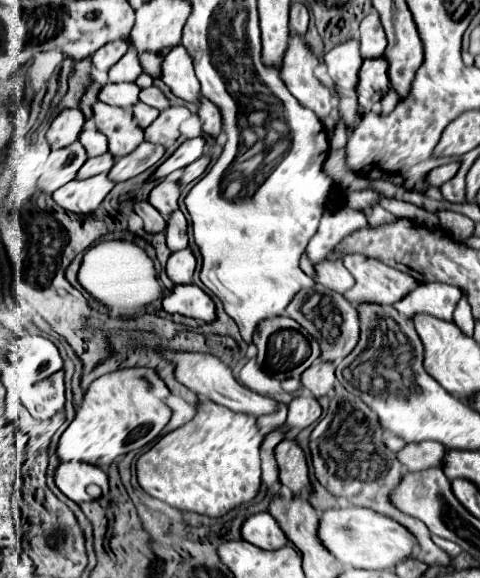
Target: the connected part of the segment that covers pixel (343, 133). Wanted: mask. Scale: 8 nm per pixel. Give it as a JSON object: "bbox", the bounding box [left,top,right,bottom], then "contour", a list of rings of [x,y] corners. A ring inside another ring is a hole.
{"bbox":[330,119,350,149],"contour":[[[337,119],[333,135],[331,137],[332,140],[330,140],[331,149],[344,148],[348,141],[347,139],[349,134],[350,132],[347,126],[340,119]]]}

